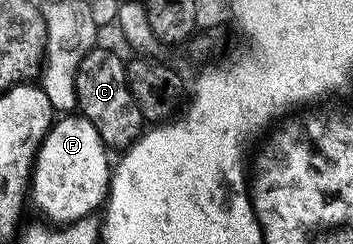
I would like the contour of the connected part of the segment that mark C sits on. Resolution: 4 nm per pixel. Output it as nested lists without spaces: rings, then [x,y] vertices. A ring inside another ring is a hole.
[[[98,45],[85,54],[75,79],[80,114],[88,117],[91,125],[99,129],[99,137],[110,149],[131,147],[143,134],[143,120],[139,105],[135,105],[135,97],[131,97],[131,89],[127,85],[125,65],[124,58],[120,59],[115,52]]]

